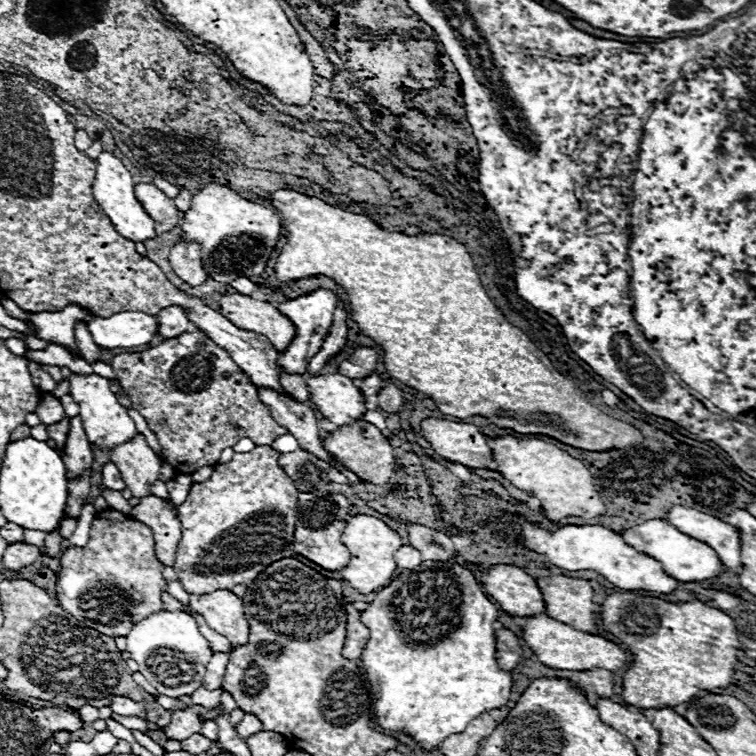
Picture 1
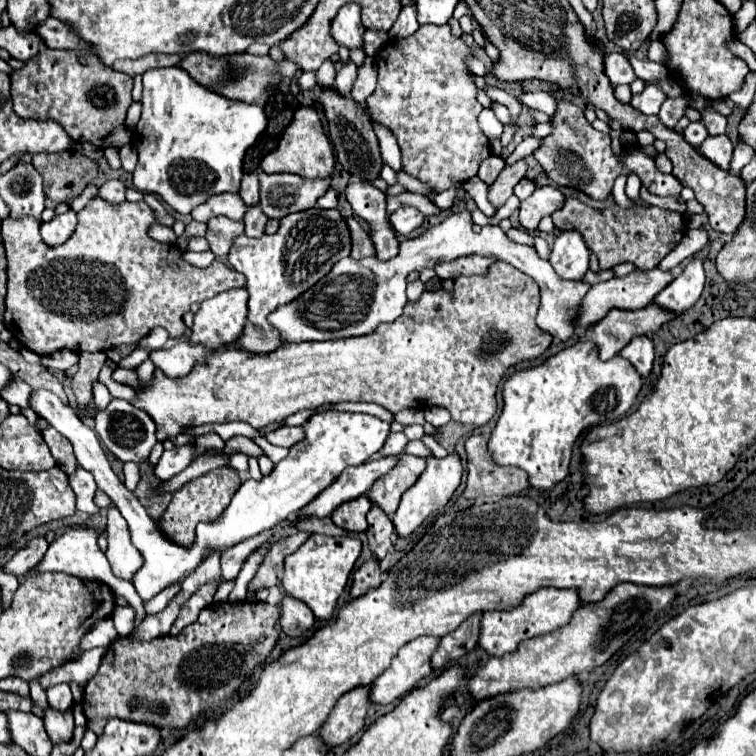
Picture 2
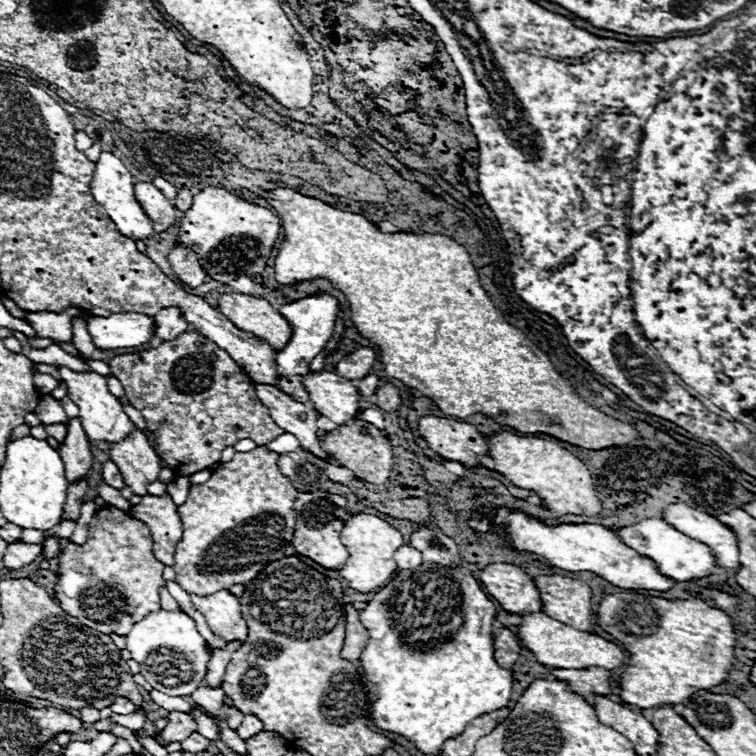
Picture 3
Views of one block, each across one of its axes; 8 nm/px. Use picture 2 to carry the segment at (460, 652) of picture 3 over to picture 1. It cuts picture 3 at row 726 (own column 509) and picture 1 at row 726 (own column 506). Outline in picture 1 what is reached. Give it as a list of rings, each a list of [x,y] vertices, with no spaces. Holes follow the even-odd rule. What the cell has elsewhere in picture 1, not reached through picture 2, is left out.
[[[432,564],[432,568],[428,566],[418,566],[414,570],[406,570],[400,572],[386,588],[382,588],[376,598],[368,604],[366,610],[360,612],[360,620],[362,624],[370,630],[370,638],[368,644],[360,656],[362,668],[364,669],[364,680],[368,680],[368,689],[370,695],[376,700],[372,705],[372,716],[374,722],[382,728],[394,730],[394,732],[402,732],[406,736],[410,736],[420,748],[424,748],[426,752],[438,748],[448,736],[452,734],[460,734],[474,718],[478,718],[482,712],[490,712],[494,708],[504,706],[510,700],[510,690],[512,690],[512,674],[508,670],[502,670],[496,662],[496,642],[494,642],[494,622],[498,618],[498,608],[496,604],[492,604],[488,600],[488,596],[484,594],[480,582],[474,578],[472,570],[468,570],[462,564],[450,564],[450,566],[436,566]]]

